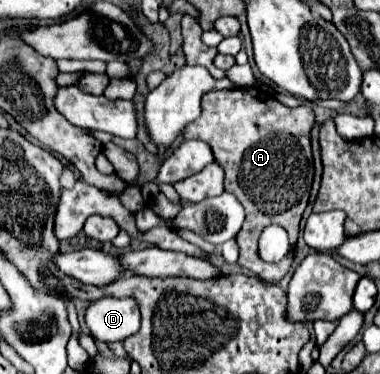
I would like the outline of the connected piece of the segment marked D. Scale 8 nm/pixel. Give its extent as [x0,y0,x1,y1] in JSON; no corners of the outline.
[85,298,139,342]

